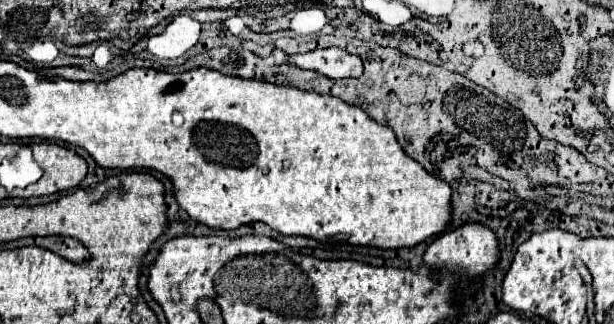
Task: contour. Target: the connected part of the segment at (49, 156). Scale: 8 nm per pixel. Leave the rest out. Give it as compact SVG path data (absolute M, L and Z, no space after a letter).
M37 143L33 149L35 159L43 165L45 173L41 181L41 195L65 191L77 187L87 175L87 163L75 151L61 145Z

